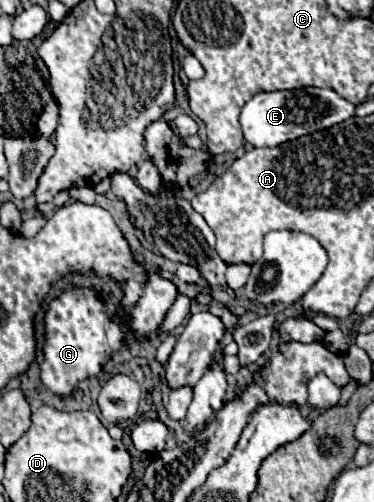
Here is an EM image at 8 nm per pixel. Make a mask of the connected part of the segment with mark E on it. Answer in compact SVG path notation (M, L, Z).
M300 88L300 90L284 90L284 92L262 92L256 94L240 114L240 124L244 138L252 146L278 146L282 142L300 138L304 134L312 134L316 130L332 128L348 118L352 118L356 106L336 94L332 88Z

